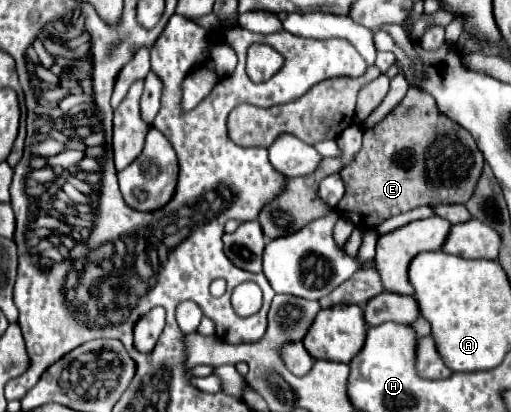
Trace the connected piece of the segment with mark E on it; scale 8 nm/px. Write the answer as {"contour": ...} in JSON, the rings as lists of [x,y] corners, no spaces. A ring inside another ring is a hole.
{"contour":[[[411,86],[407,96],[377,126],[363,132],[359,156],[341,170],[345,196],[335,212],[359,230],[375,230],[385,218],[417,206],[463,204],[471,198],[481,168],[483,154],[473,136],[445,118],[431,94]]]}

